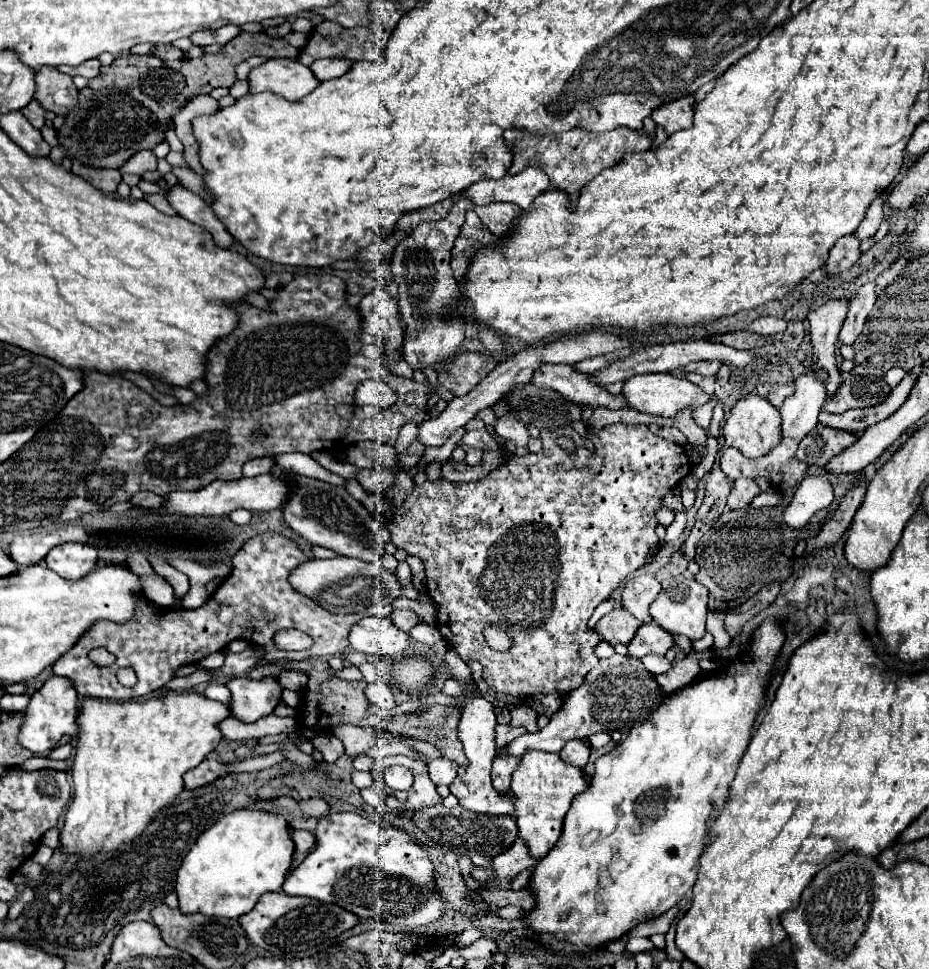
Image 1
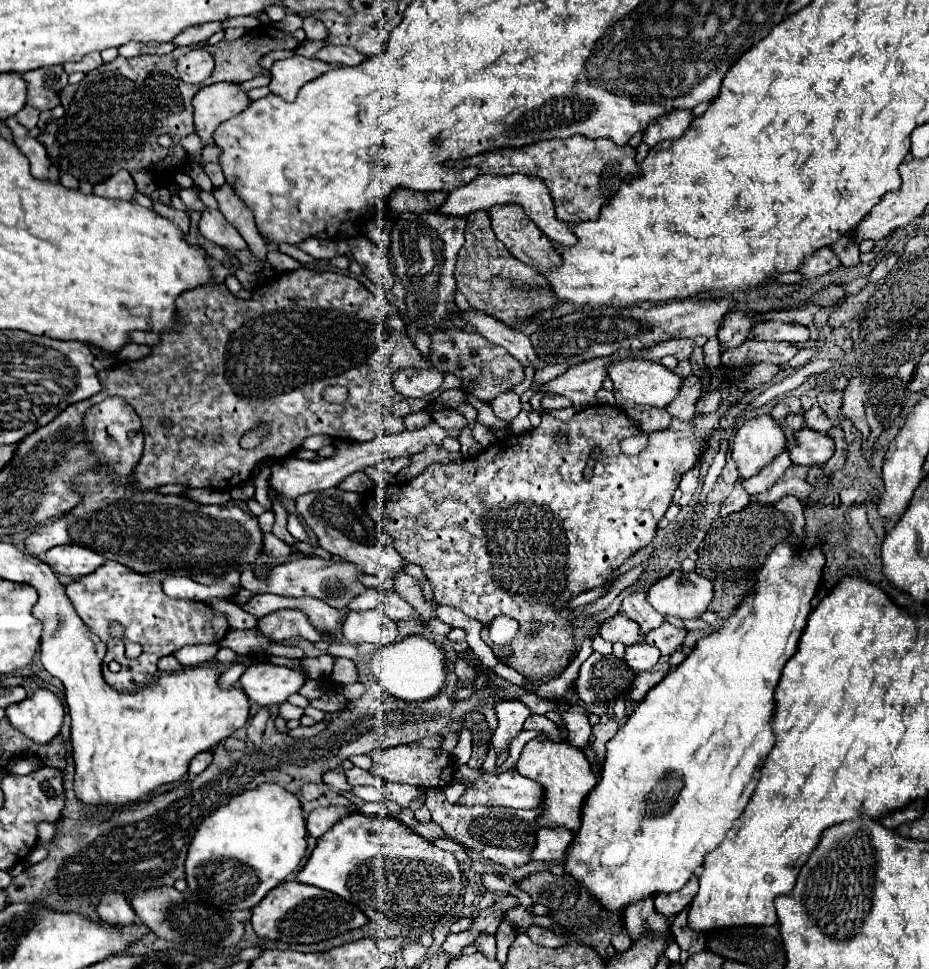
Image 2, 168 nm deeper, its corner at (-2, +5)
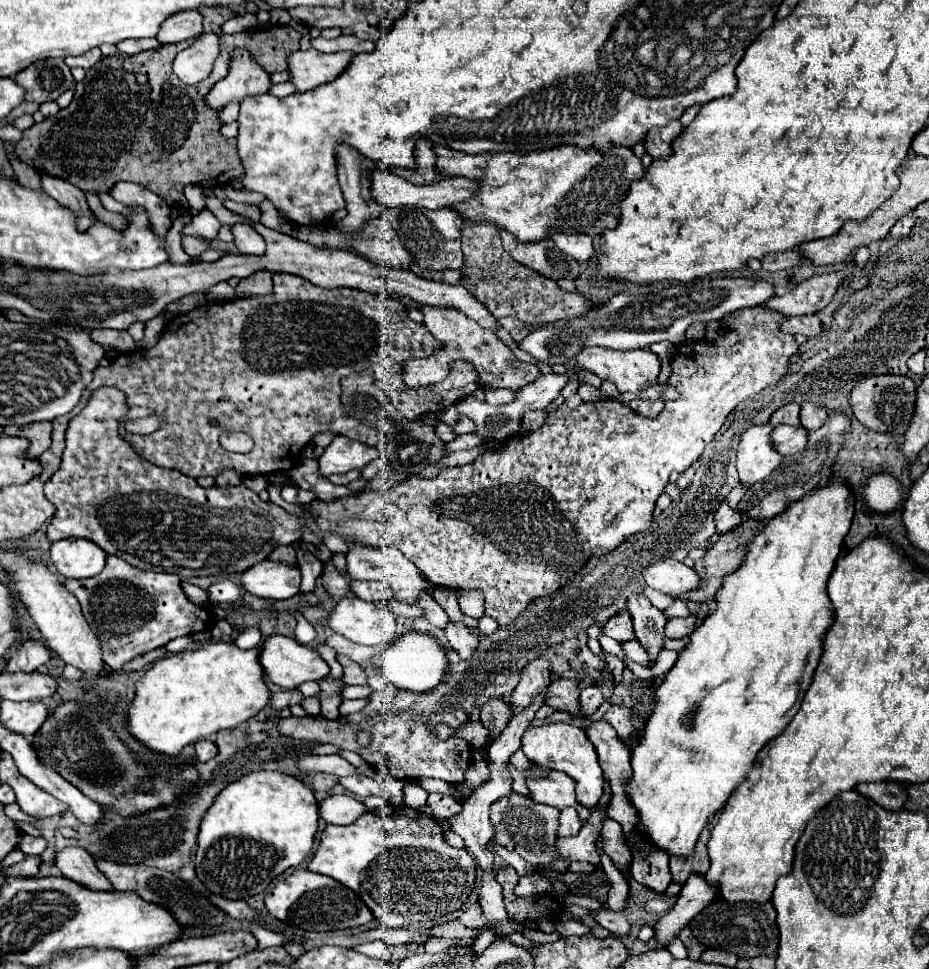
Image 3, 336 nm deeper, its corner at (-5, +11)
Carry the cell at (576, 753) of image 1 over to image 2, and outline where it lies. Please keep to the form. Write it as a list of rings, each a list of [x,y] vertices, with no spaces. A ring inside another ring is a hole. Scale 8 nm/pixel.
[[[572,706],[566,714],[562,714],[564,722],[566,722],[566,730],[568,730],[568,742],[574,748],[584,750],[590,742],[590,720],[588,720],[588,712],[582,706]]]

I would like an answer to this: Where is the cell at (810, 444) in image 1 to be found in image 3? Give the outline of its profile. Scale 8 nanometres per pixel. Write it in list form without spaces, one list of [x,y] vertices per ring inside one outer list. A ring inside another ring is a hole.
[[[775,426],[771,434],[771,442],[781,456],[799,454],[807,446],[807,430],[793,426]]]

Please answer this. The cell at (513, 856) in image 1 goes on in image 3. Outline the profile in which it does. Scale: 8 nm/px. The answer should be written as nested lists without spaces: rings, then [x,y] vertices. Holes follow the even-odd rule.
[[[563,808],[561,810],[561,818],[559,818],[561,826],[559,826],[559,836],[575,836],[579,832],[579,828],[583,826],[583,822],[577,816],[577,810],[573,808]]]

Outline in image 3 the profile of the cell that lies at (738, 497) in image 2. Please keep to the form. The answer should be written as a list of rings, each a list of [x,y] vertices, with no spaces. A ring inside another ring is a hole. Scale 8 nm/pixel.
[[[725,502],[719,506],[719,510],[715,512],[715,526],[717,526],[717,534],[727,534],[731,528],[737,528],[737,524],[743,522],[743,516],[737,514],[737,510],[729,508]]]

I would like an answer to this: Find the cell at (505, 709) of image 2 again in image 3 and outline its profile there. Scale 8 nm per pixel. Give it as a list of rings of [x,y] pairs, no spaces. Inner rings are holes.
[[[545,658],[531,660],[525,670],[521,670],[521,680],[513,690],[511,704],[515,710],[523,710],[533,702],[533,696],[551,684],[551,662]]]

